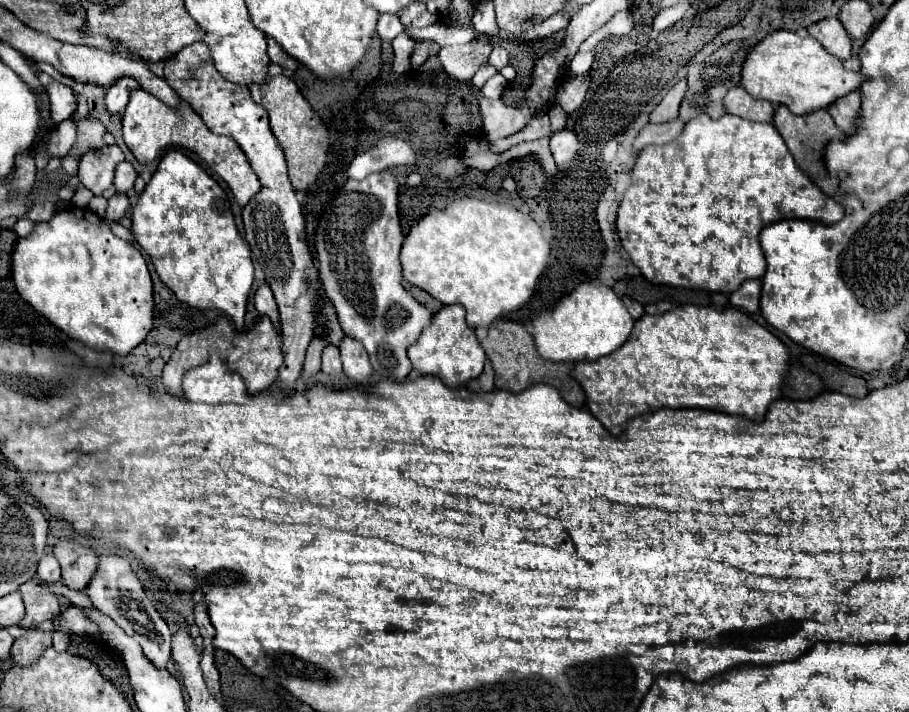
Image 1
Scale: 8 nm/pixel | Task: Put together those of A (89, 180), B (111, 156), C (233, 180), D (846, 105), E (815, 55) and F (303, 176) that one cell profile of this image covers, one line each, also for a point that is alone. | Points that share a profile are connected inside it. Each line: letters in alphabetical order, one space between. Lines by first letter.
A B
C
D
E
F

